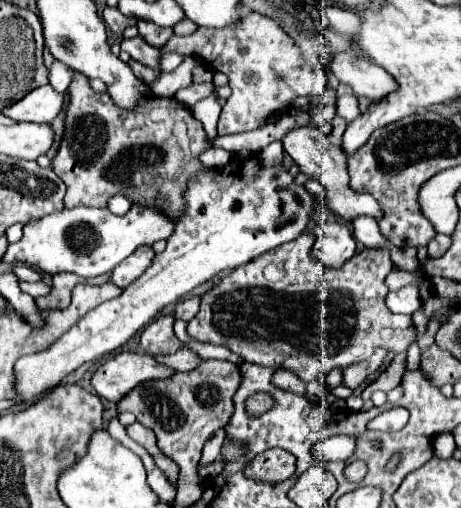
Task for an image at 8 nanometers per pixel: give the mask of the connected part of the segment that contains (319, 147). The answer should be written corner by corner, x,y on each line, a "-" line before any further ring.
305,125
305,127
295,127
287,131
283,137
283,149
293,157
293,161
301,167
303,173
307,173
311,179
319,179
323,187
327,189
327,199
323,201
325,209
333,211
335,215
343,217
345,221
351,221
357,215
371,215
375,219
383,217
383,211
379,203
365,193
355,193
349,187
349,175
347,175
347,157
345,151
341,151
339,145
329,143
329,135
323,135
315,125

